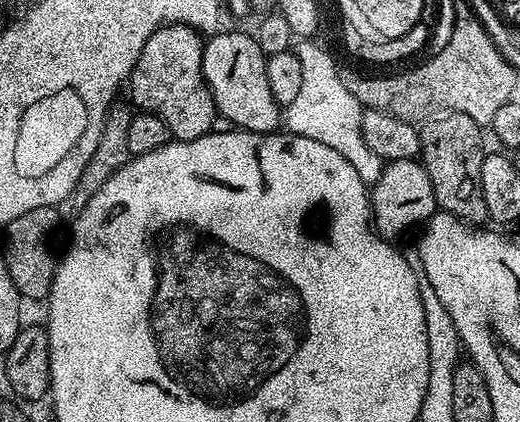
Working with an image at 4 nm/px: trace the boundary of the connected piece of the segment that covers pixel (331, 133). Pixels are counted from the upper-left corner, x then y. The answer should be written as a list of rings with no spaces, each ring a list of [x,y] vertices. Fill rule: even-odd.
[[[306,48],[302,64],[302,90],[294,97],[294,102],[286,106],[282,116],[282,124],[293,136],[314,138],[314,142],[322,142],[322,146],[330,146],[330,150],[338,150],[350,166],[358,173],[358,178],[369,186],[376,183],[383,173],[386,162],[370,146],[366,146],[366,138],[362,138],[362,118],[365,109],[346,90],[346,82],[340,77],[341,69],[336,68],[336,60],[324,49]]]

